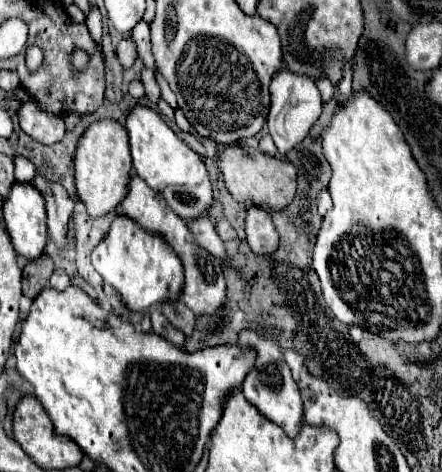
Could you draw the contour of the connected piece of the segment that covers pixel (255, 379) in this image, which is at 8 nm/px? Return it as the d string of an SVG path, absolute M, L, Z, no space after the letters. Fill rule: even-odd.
M242 331L238 345L250 347L256 351L256 363L254 363L252 371L248 371L248 375L244 377L244 383L242 383L244 397L262 415L266 415L270 421L282 425L286 429L286 433L290 433L290 437L294 437L302 425L302 399L300 399L300 389L296 385L296 381L292 379L292 373L282 357L282 347L280 347L278 339L266 339L254 331Z

